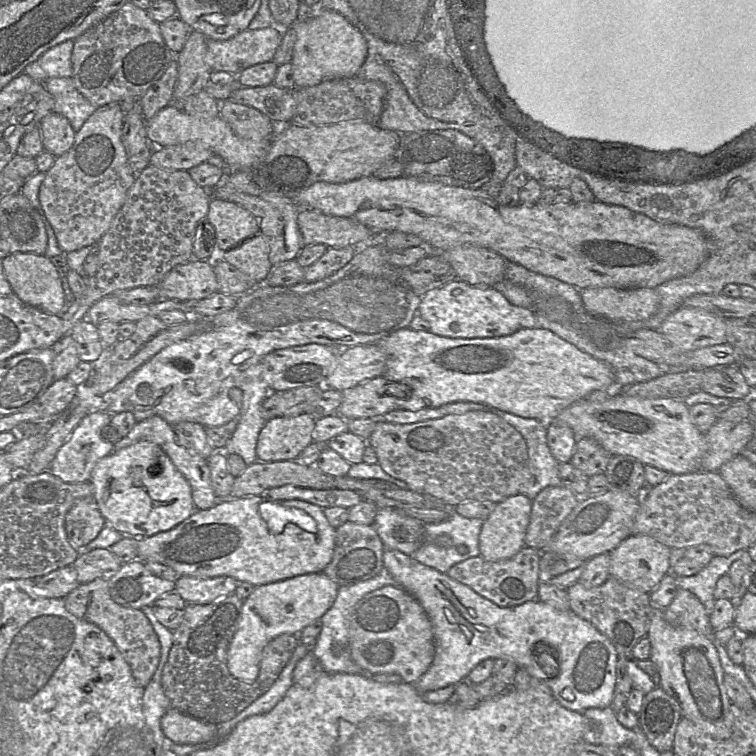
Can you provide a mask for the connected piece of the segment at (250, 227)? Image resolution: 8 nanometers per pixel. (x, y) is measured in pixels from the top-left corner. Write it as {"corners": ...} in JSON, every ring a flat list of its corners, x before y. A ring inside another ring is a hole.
{"corners":[[211,198,206,218,216,232,218,255,259,233,259,220,231,201]]}

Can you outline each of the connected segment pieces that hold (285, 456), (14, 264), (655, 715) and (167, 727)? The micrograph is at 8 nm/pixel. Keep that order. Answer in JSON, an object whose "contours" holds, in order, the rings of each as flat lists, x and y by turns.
{"contours":[[[308,413,276,416,266,421,256,445,258,461,296,460,313,442,316,419]],[[15,252,1,260,4,274,14,293,26,304,53,315,62,315,65,294,61,277,50,258,34,253]],[[658,687,647,693,639,712,639,727,659,752,673,750,682,712,677,701]],[[171,707,161,718,161,729,177,744,201,744,216,735,217,724,198,720]]]}

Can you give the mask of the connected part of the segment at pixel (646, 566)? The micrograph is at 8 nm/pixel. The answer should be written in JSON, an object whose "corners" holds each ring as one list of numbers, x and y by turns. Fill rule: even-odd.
{"corners":[[632,534,610,553,610,577,646,593,651,593,662,578,671,573,671,548,644,534]]}

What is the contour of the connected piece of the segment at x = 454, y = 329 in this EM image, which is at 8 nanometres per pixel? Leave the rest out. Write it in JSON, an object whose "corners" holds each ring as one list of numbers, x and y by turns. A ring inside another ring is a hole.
{"corners":[[454,279,428,291,422,298,418,314,429,323,429,331,450,338,501,337,521,329,518,306,513,305,494,287,471,285]]}

